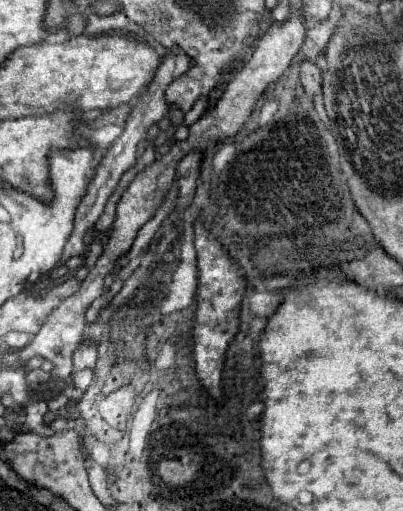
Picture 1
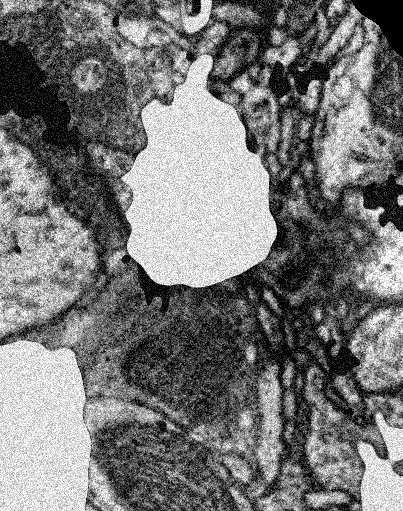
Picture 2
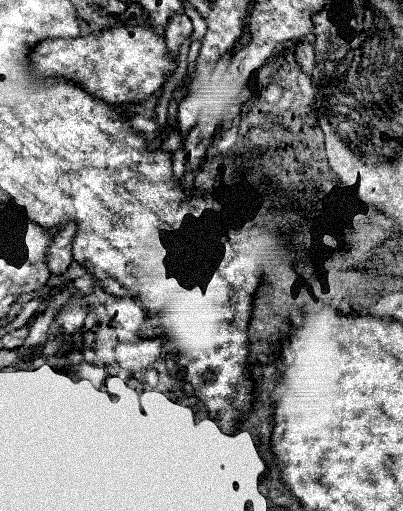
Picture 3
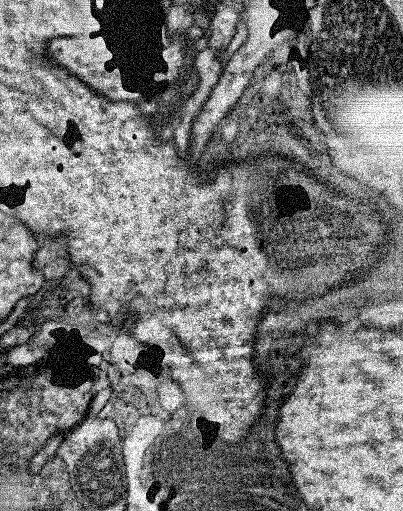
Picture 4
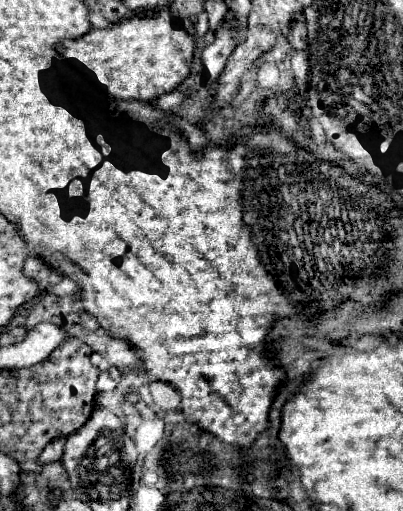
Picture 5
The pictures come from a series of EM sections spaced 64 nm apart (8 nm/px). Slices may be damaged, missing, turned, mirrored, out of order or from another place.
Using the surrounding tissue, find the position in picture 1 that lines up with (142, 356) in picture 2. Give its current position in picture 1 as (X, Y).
(311, 215)

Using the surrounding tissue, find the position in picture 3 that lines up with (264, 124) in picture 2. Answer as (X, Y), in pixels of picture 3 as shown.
(70, 318)

